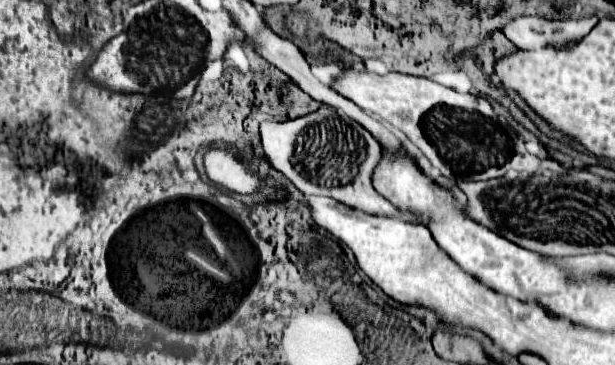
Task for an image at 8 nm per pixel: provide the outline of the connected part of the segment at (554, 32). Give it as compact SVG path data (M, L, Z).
M516 17L514 21L502 27L502 33L518 49L530 49L532 39L538 45L548 43L557 49L563 49L566 45L579 41L582 35L590 33L596 23L598 17L564 19L564 21L552 21L546 17Z

